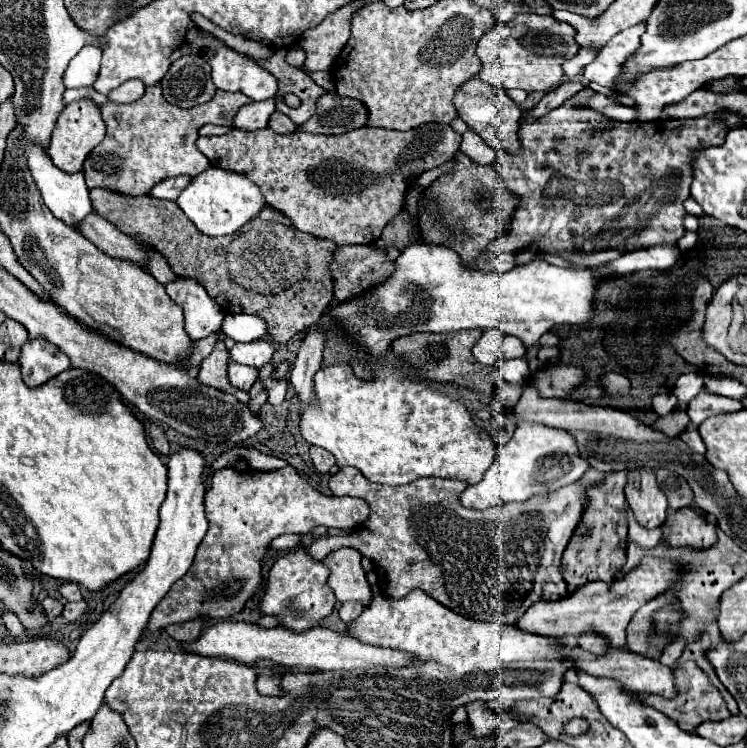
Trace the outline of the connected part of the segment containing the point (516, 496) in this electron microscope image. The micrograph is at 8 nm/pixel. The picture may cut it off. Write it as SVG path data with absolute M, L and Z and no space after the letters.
M518 423L514 437L506 445L498 447L496 459L484 473L482 481L462 491L460 503L472 509L488 509L514 501L526 501L532 495L548 495L578 481L586 469L588 463L578 455L576 443L568 433L546 425Z

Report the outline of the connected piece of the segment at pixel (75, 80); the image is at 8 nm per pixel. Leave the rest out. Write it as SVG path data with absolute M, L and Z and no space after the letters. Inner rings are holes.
M84 45L64 71L66 89L90 87L96 81L96 73L100 69L100 55L102 55L102 51L98 47Z

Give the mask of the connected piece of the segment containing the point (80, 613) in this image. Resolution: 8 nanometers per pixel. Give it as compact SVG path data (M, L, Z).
M80 601L80 603L68 603L66 607L64 607L64 619L68 621L68 623L74 623L74 621L78 621L78 619L82 619L84 615L86 615L86 611L88 611L88 605L84 603L84 601Z

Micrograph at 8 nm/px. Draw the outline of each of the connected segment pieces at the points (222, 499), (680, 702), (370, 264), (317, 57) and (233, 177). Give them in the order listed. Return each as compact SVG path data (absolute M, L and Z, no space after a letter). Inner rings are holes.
M294 467L276 471L234 471L218 469L212 475L212 487L206 491L208 531L198 545L196 557L188 573L172 585L166 597L156 605L144 635L164 629L170 623L184 623L198 617L228 619L242 611L244 603L262 585L262 559L272 539L284 533L310 533L314 527L354 529L370 515L364 499L322 495L312 489Z
M686 661L684 665L674 669L674 685L676 685L676 697L672 697L672 699L666 699L660 695L638 695L638 697L644 705L674 719L682 731L692 731L702 721L722 721L722 719L730 717L724 697L720 695L720 691L710 683L708 675L694 661Z
M342 245L338 247L330 265L334 275L334 301L340 303L346 297L360 295L374 283L384 281L394 263L372 245Z
M354 1L338 11L330 13L320 25L308 29L304 37L300 37L300 47L306 51L304 67L308 71L330 71L340 49L344 49L350 37L350 17L364 3Z
M208 167L204 173L196 175L190 181L190 185L178 195L176 203L186 213L186 217L204 235L210 235L210 237L236 233L246 221L256 217L260 209L266 205L264 197L260 195L258 187L252 181L248 181L240 173L218 169L218 167Z

